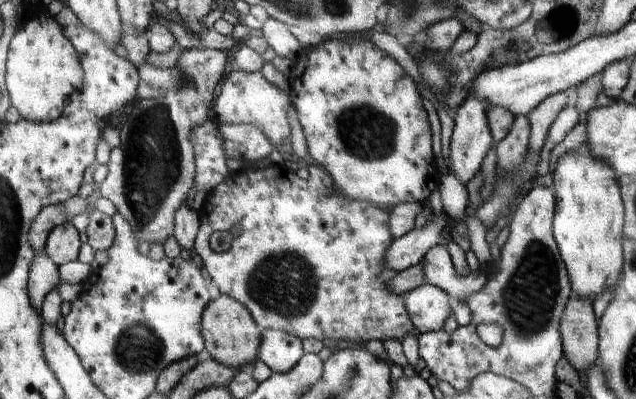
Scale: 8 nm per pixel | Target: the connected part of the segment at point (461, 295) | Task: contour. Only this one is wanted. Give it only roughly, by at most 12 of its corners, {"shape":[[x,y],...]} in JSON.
{"shape":[[433,247],[419,265],[426,282],[449,294],[455,307],[484,289],[483,269],[460,277],[447,247]]}

